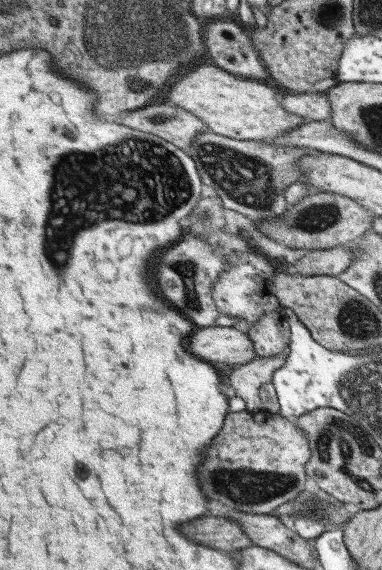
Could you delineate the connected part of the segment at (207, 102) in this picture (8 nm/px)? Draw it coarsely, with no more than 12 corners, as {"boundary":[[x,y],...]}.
{"boundary":[[202,64],[167,101],[209,132],[269,141],[306,121],[276,91]]}

